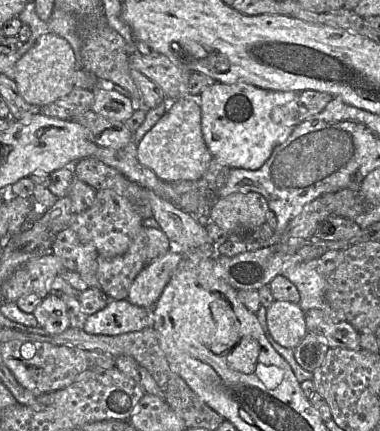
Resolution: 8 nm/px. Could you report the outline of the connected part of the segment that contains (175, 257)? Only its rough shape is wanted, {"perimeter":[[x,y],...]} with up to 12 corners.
{"perimeter":[[176,248],[138,273],[126,299],[152,308],[182,261]]}

